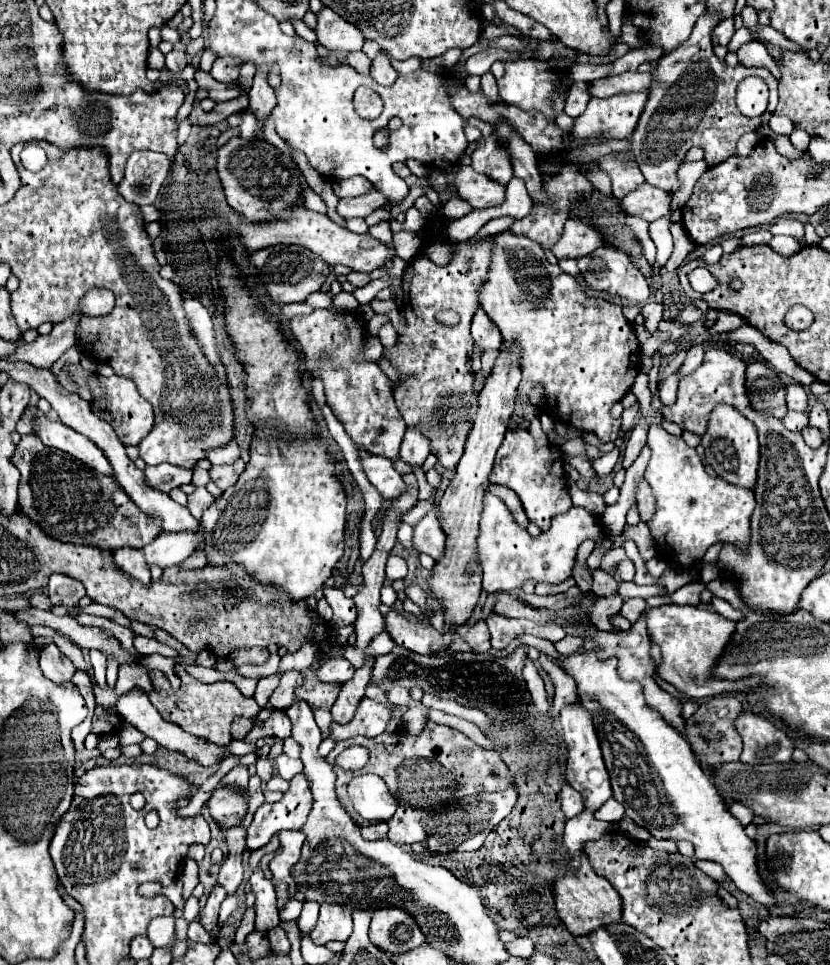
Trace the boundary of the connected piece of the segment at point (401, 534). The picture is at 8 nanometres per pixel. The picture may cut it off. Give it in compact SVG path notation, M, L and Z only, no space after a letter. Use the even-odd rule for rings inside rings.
M402 523L402 525L400 525L400 529L398 529L398 539L400 539L400 543L406 547L406 551L408 551L408 553L412 553L412 555L420 555L420 553L418 553L418 551L414 551L414 547L412 547L414 529L412 529L408 523Z

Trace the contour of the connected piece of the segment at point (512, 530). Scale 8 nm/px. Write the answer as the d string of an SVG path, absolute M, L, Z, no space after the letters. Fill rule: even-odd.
M490 491L484 493L484 511L480 521L480 535L478 535L478 557L482 565L482 589L494 593L498 589L520 589L526 579L534 583L562 583L566 577L572 575L572 567L576 561L576 549L584 539L594 537L594 529L598 529L598 543L606 537L602 533L600 521L592 517L582 507L572 507L570 511L556 515L552 519L552 527L538 537L530 537L526 529L518 527L506 505L494 497Z

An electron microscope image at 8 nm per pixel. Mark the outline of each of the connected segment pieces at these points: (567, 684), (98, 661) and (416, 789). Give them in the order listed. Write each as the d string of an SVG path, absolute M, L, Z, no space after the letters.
M546 653L538 655L538 663L540 663L540 667L544 667L550 681L554 683L553 714L559 714L560 709L564 707L564 703L578 703L574 681L566 673L562 673L562 669L558 669L558 665Z
M100 651L90 653L90 663L94 669L94 679L98 687L106 687L106 657Z
M428 721L420 735L398 729L394 733L384 731L374 739L352 737L350 745L352 743L360 743L370 749L370 761L362 771L382 777L390 793L398 799L398 811L386 821L390 827L388 839L398 845L426 841L426 819L436 807L444 803L450 805L472 793L502 791L512 783L508 777L510 771L498 751L488 751L476 745L464 733L448 725Z

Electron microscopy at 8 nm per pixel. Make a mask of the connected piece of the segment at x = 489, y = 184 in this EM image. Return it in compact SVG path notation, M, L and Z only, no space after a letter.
M460 165L454 173L454 187L458 197L468 201L472 209L486 209L502 203L504 199L504 185L474 173L474 169L468 165Z

